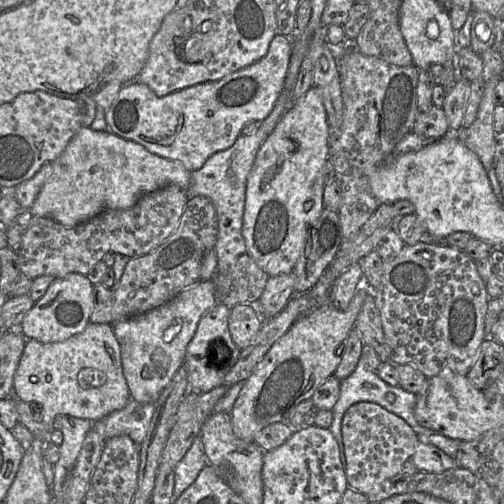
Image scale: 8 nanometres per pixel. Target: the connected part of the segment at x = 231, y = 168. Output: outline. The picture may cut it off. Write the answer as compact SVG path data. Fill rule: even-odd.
M283 86L270 115L258 123L258 128L253 134L247 136L240 134L233 146L213 154L200 169L191 172L190 187L186 190L189 196L207 197L216 209L218 220L218 235L215 245L217 273L227 271L240 256L247 254L242 235L247 177L253 167L259 148L276 128L285 113L294 105L292 95L293 93L288 93Z

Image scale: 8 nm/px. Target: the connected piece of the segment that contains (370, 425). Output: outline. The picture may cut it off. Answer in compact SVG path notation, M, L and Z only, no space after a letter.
M359 402L349 407L343 417L341 431L347 485L364 495L400 474L403 464L411 459L420 442L420 437L401 417L371 402Z

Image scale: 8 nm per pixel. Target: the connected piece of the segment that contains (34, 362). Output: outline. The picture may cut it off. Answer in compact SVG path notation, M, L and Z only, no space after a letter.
M89 322L82 332L53 343L27 339L14 374L12 396L36 405L48 431L53 430L52 423L57 415L70 415L94 423L124 408L131 397L113 325Z

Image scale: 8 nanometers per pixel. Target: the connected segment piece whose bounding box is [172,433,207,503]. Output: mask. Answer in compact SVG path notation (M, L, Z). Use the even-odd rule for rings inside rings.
M199 433L174 468L172 503L196 480L198 474L206 465L204 446Z

